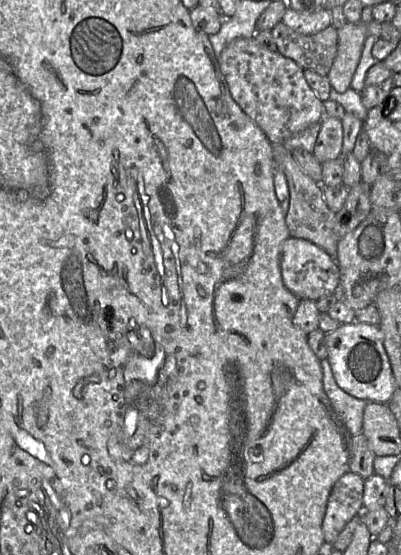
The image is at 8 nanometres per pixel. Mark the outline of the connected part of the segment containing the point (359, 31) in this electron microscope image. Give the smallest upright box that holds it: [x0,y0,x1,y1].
[327,20,381,93]

